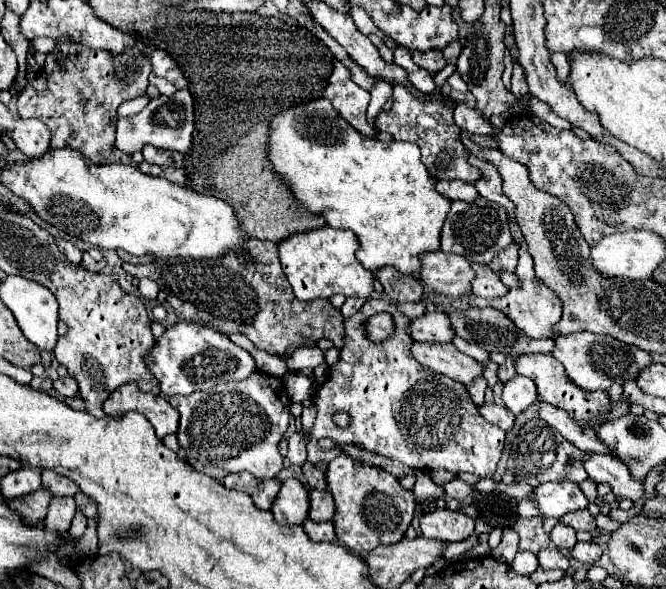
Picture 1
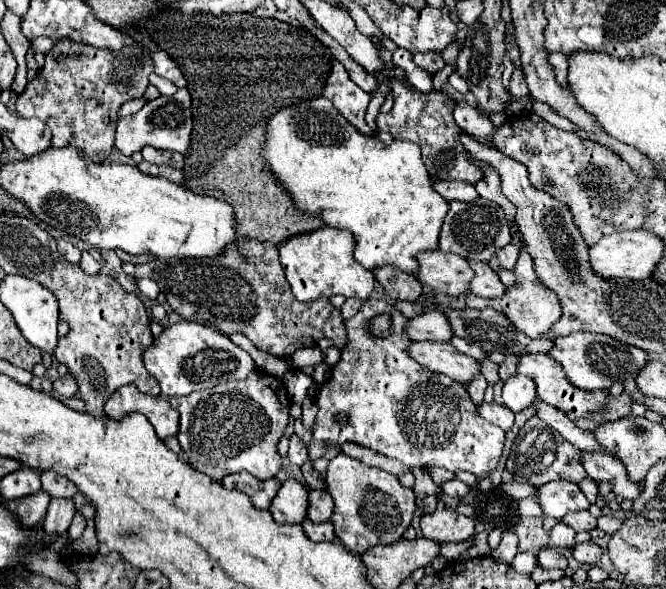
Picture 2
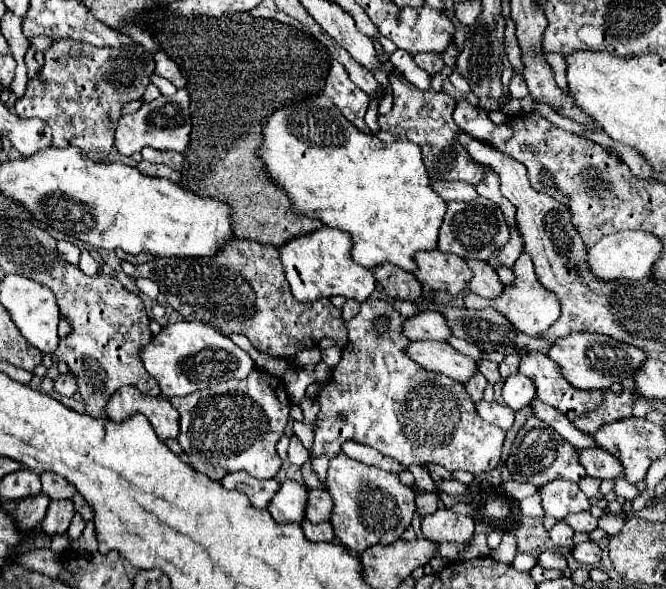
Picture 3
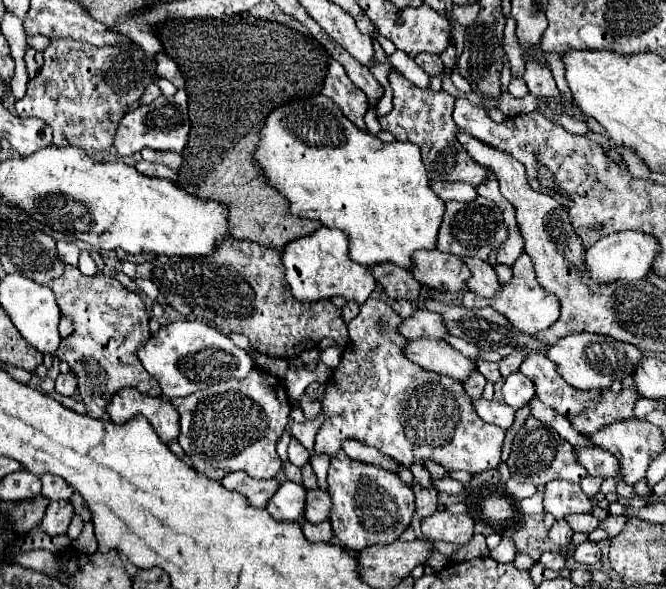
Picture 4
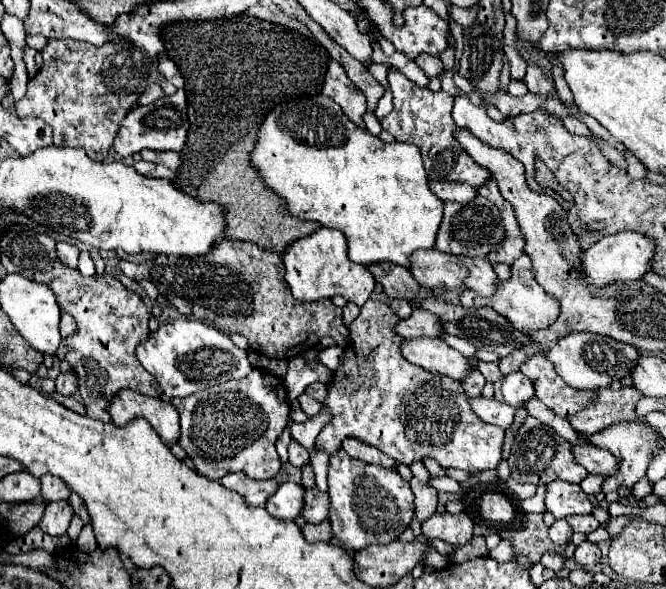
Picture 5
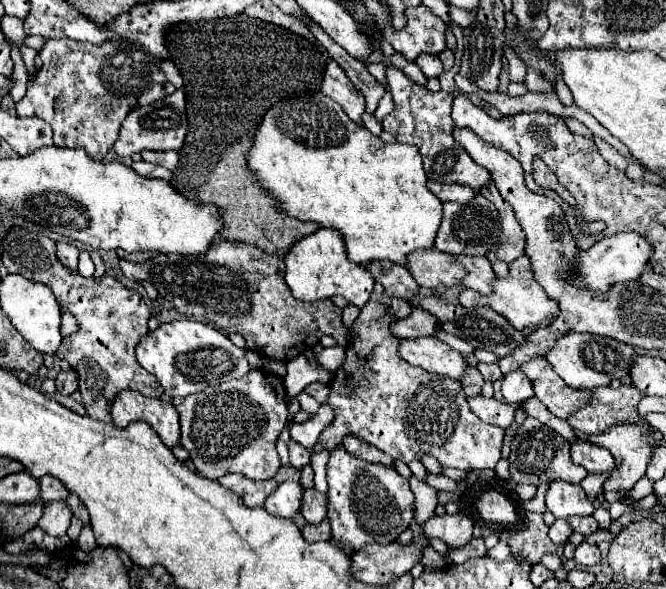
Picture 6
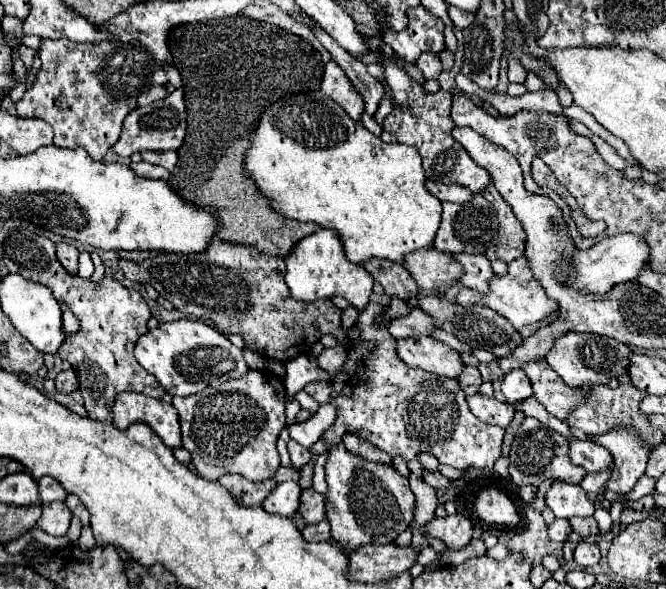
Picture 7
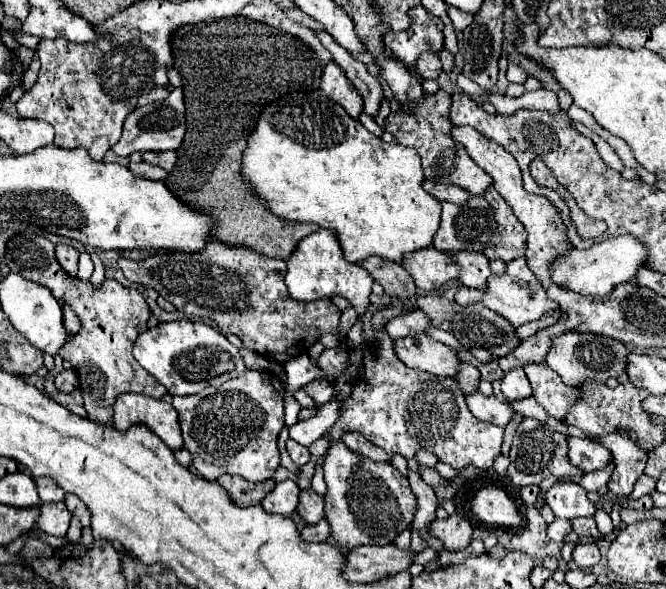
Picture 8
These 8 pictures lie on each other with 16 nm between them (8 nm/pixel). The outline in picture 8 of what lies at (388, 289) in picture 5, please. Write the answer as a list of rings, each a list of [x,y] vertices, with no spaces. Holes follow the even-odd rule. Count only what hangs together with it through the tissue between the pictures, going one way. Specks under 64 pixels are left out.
[[[372,256],[360,262],[360,266],[364,266],[372,274],[372,278],[382,284],[388,296],[396,298],[416,296],[416,284],[412,276],[408,276],[408,272],[402,268],[402,264],[394,264],[390,260],[380,260],[378,256]]]

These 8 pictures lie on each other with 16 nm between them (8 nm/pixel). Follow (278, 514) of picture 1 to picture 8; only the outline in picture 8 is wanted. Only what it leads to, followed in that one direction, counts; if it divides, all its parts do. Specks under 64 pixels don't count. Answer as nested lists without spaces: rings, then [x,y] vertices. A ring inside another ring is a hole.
[[[286,480],[276,484],[276,488],[262,500],[262,506],[270,514],[280,514],[280,516],[292,516],[296,512],[300,488],[294,480]]]

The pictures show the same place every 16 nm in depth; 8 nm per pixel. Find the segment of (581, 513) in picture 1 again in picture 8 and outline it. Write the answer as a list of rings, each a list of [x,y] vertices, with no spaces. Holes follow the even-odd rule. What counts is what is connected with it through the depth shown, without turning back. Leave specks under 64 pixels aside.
[[[576,518],[576,520],[570,520],[574,532],[582,538],[586,536],[600,536],[598,528],[596,528],[596,520],[594,518]]]

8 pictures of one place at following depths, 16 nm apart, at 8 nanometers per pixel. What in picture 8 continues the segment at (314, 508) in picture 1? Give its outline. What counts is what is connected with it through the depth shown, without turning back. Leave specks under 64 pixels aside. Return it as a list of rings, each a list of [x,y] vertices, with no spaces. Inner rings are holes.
[[[312,488],[302,490],[296,512],[306,520],[306,524],[316,524],[320,518],[324,518],[324,496],[316,494]]]

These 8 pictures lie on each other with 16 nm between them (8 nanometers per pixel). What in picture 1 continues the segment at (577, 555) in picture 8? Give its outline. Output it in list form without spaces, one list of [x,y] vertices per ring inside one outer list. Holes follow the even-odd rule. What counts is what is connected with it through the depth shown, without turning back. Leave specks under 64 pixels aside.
[[[578,542],[574,548],[572,548],[572,556],[586,564],[586,566],[592,566],[600,560],[602,556],[602,548],[596,544],[596,542]]]

